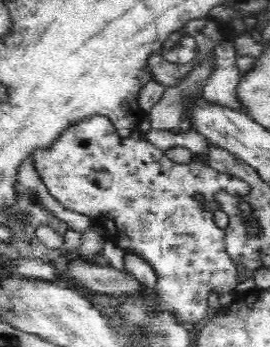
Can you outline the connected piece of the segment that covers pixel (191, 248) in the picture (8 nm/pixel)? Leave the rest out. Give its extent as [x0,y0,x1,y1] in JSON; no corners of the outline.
[31,114,250,327]

